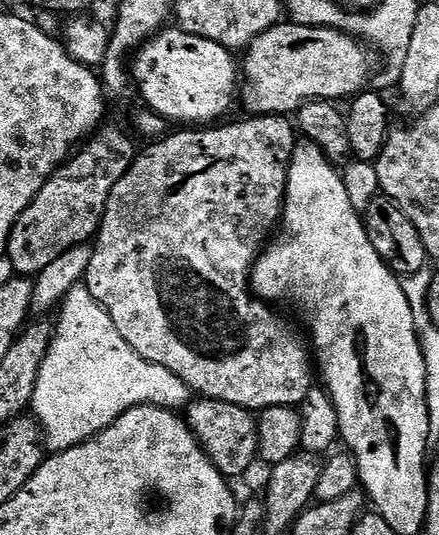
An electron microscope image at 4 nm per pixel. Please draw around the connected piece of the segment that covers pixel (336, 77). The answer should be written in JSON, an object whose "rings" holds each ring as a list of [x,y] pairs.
{"rings":[[[291,22],[274,25],[266,34],[258,34],[250,42],[242,56],[242,100],[245,113],[252,116],[288,116],[296,114],[308,101],[327,100],[340,102],[343,96],[352,98],[369,84],[368,75],[372,72],[369,49],[356,37],[340,32],[337,28],[315,28]]]}

